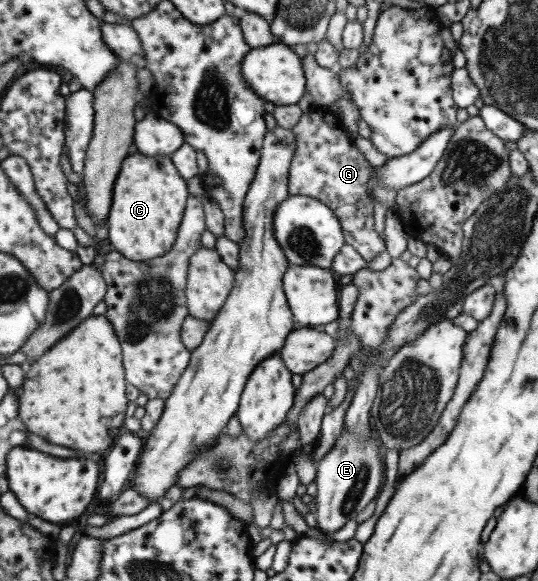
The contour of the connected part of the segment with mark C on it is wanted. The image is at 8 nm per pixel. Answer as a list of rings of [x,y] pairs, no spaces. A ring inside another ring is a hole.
[[[133,151],[125,159],[117,179],[108,217],[108,239],[117,252],[133,261],[160,258],[168,254],[175,242],[187,199],[185,181],[179,177],[169,156],[141,155]]]

